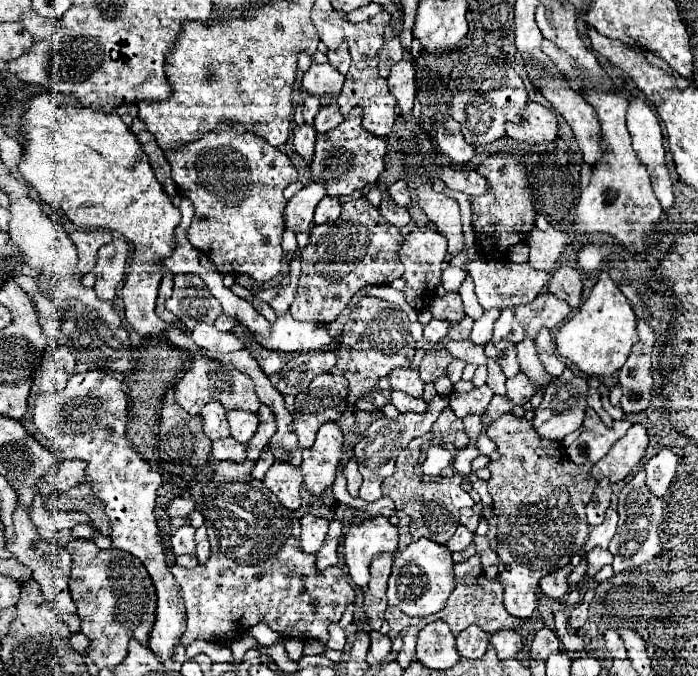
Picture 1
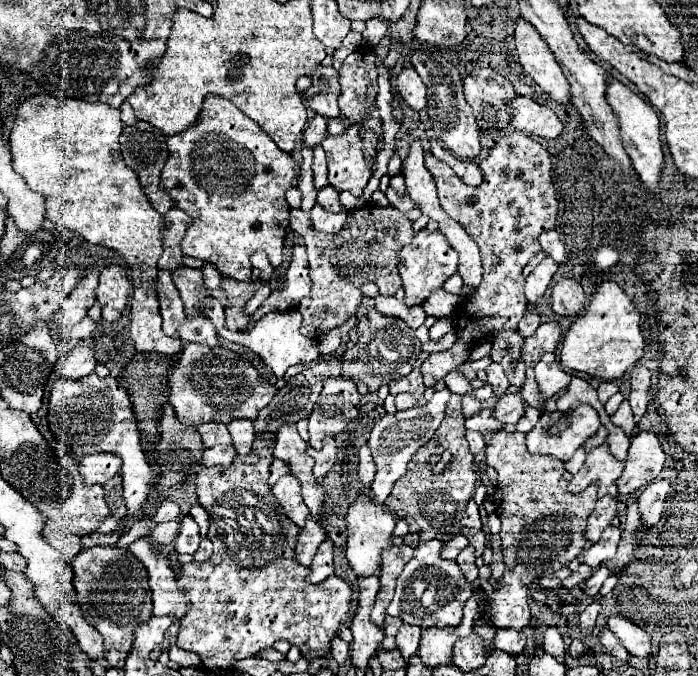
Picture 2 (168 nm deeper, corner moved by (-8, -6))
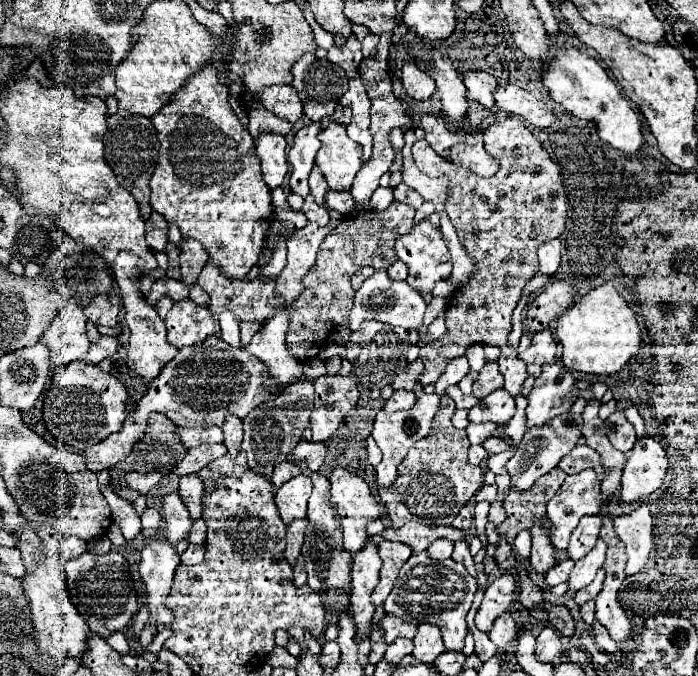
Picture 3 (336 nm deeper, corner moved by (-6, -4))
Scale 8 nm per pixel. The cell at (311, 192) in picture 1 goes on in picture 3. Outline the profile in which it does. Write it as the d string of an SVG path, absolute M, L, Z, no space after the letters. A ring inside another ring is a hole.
M329 190L329 192L325 194L325 208L337 210L339 214L347 216L347 214L353 212L355 200L353 200L351 192L333 192L333 190Z

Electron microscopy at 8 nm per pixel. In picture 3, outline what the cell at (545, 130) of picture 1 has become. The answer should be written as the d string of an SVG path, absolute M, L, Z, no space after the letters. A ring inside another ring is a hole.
M501 84L495 92L495 100L501 110L519 116L521 120L525 120L535 128L549 128L555 122L555 114L549 110L545 102L537 100L533 94L513 84L505 84L505 86Z

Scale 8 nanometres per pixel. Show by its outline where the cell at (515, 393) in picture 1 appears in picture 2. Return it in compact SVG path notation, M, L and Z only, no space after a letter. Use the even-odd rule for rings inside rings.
M503 394L491 408L491 412L499 422L515 424L525 412L525 400L521 398L521 394Z

